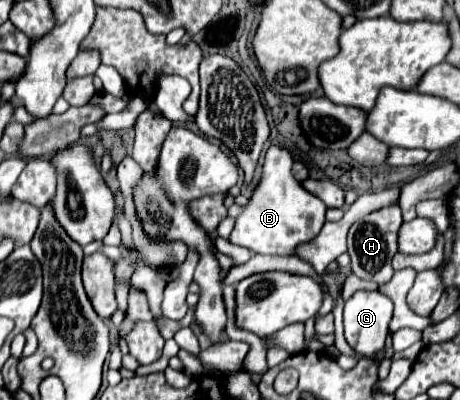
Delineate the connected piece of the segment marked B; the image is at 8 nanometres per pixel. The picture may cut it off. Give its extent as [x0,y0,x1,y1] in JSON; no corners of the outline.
[230,146,326,256]

